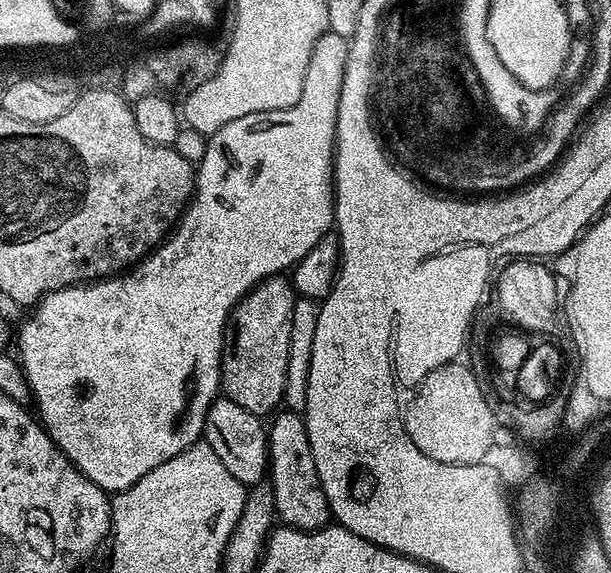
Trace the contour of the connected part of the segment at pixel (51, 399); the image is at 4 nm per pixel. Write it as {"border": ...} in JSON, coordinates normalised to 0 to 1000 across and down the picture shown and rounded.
{"border":[[[532,54],[530,63],[514,79],[514,92],[507,103],[507,113],[502,120],[501,141],[494,152],[494,169],[481,183],[475,183],[468,190],[448,190],[447,194],[424,194],[422,197],[403,197],[403,204],[390,204],[390,211],[376,211],[370,218],[363,218],[355,225],[340,246],[337,260],[337,274],[331,274],[331,281],[321,291],[321,330],[308,356],[301,365],[300,375],[295,377],[285,401],[264,422],[262,429],[254,433],[247,442],[236,447],[227,459],[221,461],[214,469],[205,471],[201,476],[191,476],[182,483],[172,483],[162,490],[146,490],[141,494],[126,494],[123,501],[103,501],[93,508],[83,508],[74,515],[64,529],[57,531],[52,551],[41,560],[33,571],[33,616],[29,614],[29,628],[39,642],[39,654],[46,661],[51,675],[51,688],[56,691],[56,702],[65,709],[62,716],[62,729],[72,742],[79,761],[87,766],[92,778],[98,782],[111,805],[124,813],[147,841],[164,848],[170,857],[178,860],[195,860],[213,853],[213,846],[219,846],[232,832],[239,832],[239,825],[245,825],[252,818],[259,818],[259,812],[265,812],[272,805],[278,805],[278,798],[291,798],[304,784],[311,784],[319,773],[329,771],[334,757],[334,736],[340,726],[344,707],[362,688],[360,672],[360,627],[367,620],[367,579],[373,569],[373,560],[380,541],[386,531],[399,520],[406,510],[414,508],[430,487],[444,487],[457,482],[460,476],[470,475],[494,455],[494,449],[501,449],[501,442],[507,442],[507,435],[514,435],[514,428],[520,428],[520,421],[530,410],[538,408],[545,401],[547,384],[550,379],[550,351],[547,346],[547,279],[550,274],[550,206],[556,190],[556,164],[560,162],[560,145],[563,129],[566,127],[566,113],[570,106],[570,77],[571,70],[565,63],[547,58],[545,54]]]}

